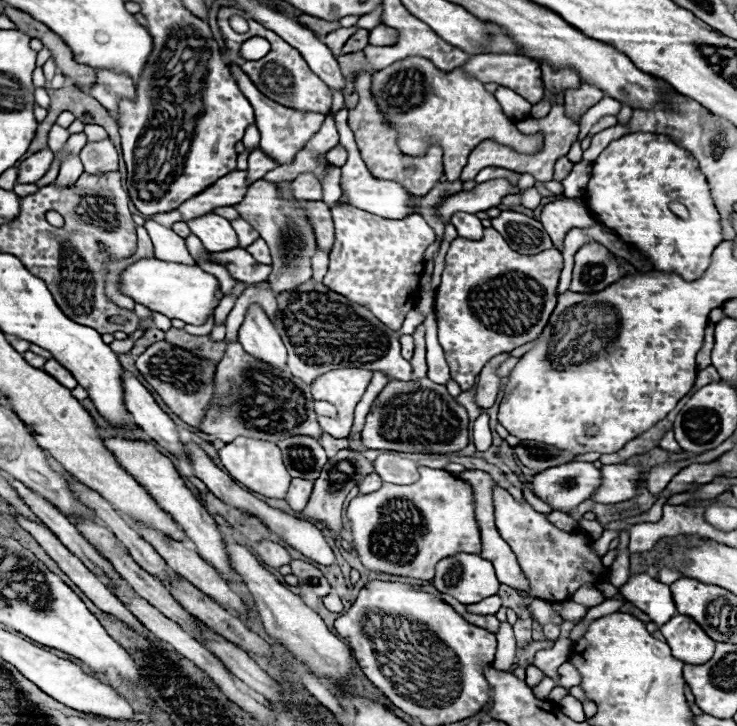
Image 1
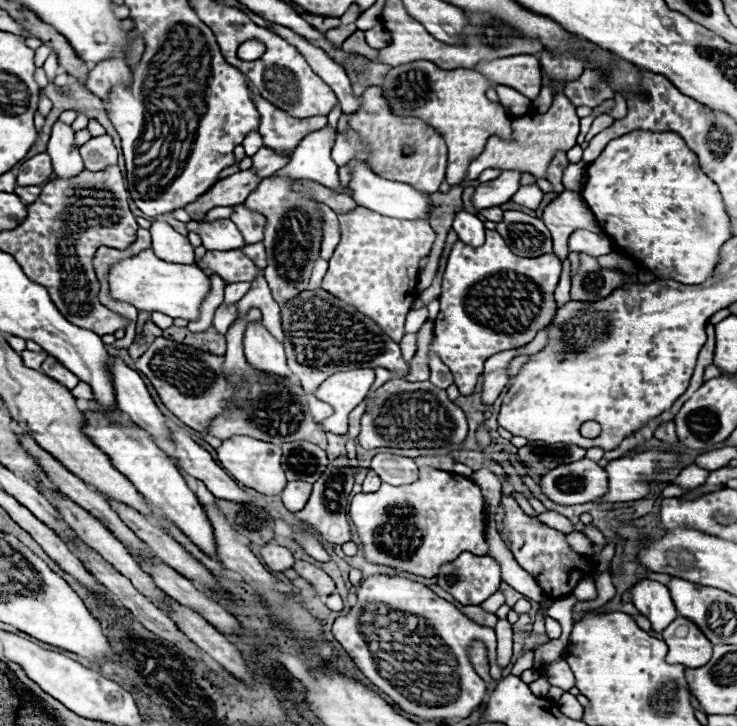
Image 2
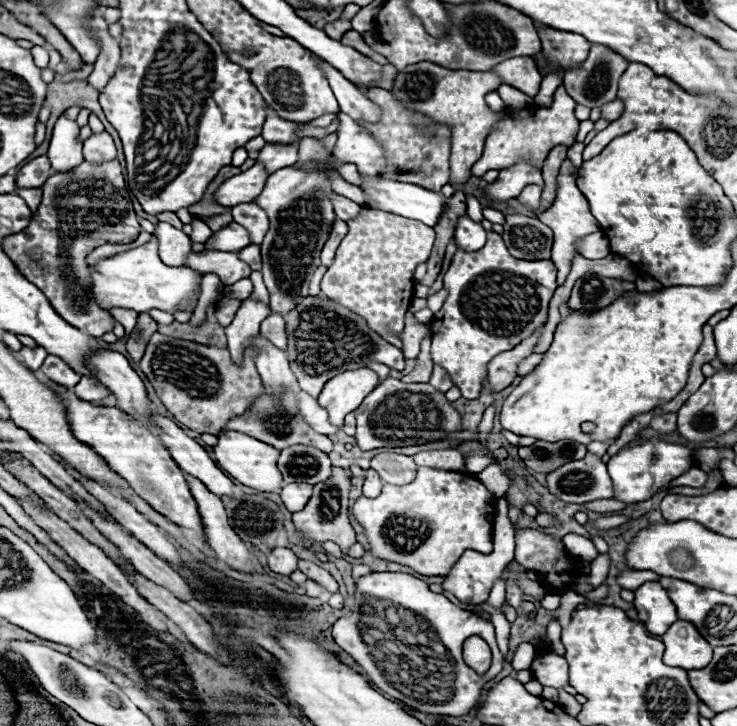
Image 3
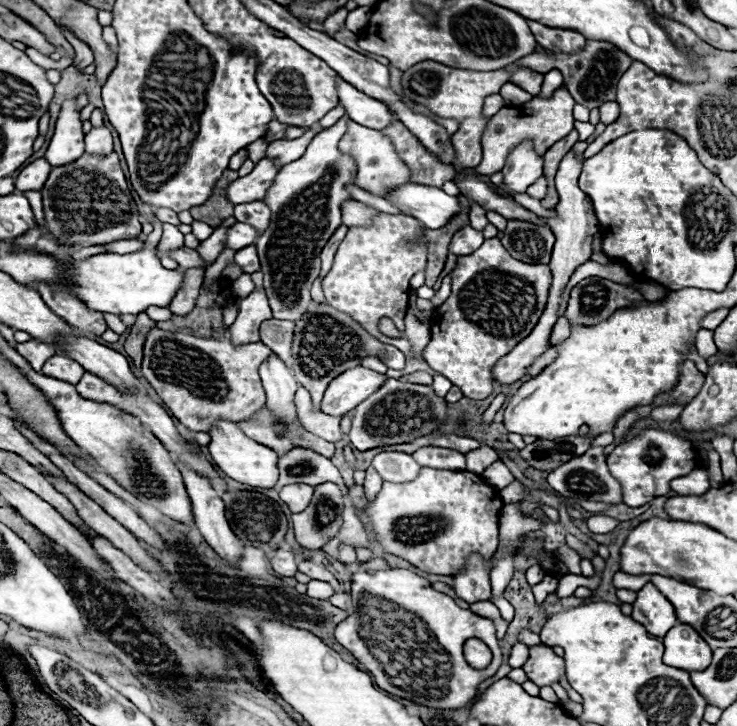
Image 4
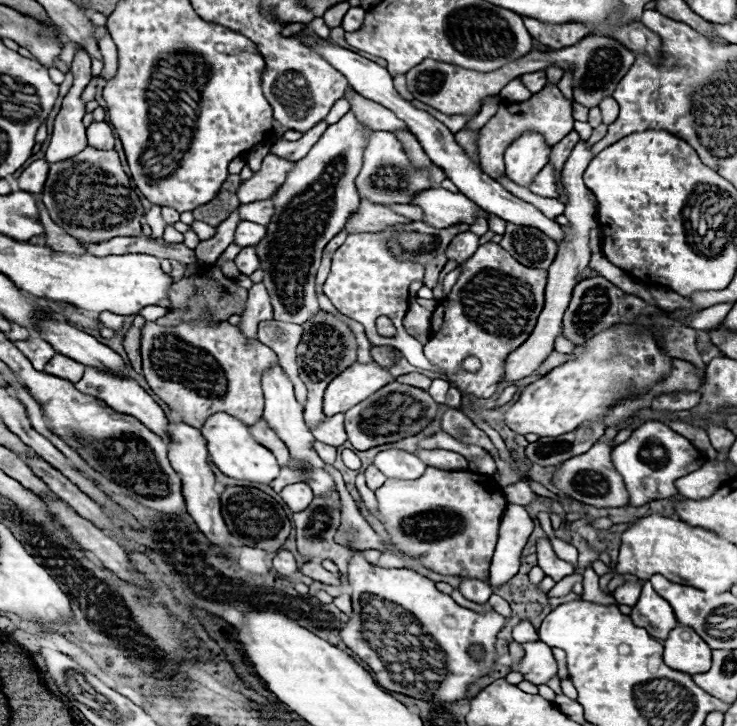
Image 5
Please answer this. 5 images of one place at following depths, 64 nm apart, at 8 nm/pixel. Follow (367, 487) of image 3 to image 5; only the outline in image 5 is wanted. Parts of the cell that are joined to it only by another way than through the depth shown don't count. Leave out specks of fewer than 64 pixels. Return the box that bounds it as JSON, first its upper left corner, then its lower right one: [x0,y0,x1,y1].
[364,466,386,490]

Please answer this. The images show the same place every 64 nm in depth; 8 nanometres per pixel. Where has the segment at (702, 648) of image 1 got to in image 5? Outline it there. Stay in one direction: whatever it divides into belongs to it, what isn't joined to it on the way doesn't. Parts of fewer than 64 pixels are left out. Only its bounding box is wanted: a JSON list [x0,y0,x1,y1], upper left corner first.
[664,626,712,674]

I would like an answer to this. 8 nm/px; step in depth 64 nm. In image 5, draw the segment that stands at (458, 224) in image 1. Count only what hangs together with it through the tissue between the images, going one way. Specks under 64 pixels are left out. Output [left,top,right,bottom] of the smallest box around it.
[446,232,478,262]

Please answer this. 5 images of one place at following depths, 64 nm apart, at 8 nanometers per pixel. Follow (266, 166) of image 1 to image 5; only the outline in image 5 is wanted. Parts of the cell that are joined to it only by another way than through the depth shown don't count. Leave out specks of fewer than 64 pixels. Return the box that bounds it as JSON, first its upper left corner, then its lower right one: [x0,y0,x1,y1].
[270,120,328,162]

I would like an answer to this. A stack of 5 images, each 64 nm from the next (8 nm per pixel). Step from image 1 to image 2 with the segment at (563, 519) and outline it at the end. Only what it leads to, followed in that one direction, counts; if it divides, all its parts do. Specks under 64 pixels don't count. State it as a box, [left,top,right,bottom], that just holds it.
[538,511,574,534]

